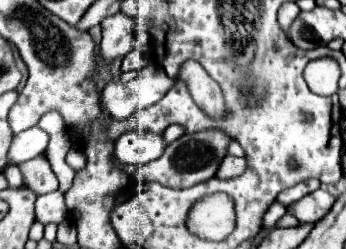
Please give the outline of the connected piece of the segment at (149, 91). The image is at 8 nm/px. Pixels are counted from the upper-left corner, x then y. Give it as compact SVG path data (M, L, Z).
M148 64L140 76L128 84L110 82L102 88L102 104L116 120L130 118L136 110L156 104L172 88L174 80L168 78L164 68Z

